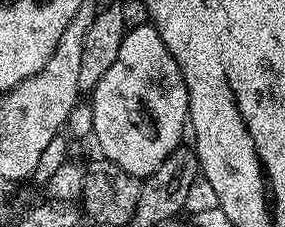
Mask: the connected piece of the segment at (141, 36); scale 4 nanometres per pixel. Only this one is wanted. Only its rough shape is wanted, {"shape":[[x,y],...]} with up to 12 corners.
{"shape":[[150,22],[90,92],[102,158],[146,177],[184,142],[181,69]]}

